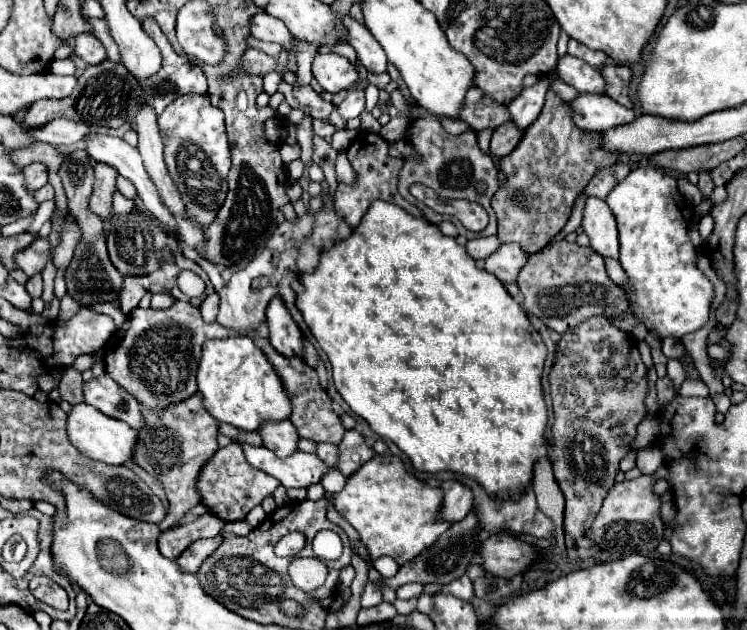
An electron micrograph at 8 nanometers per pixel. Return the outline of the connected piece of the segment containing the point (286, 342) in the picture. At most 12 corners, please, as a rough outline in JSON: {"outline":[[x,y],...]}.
{"outline":[[277,295],[267,305],[269,341],[303,355],[301,331]]}

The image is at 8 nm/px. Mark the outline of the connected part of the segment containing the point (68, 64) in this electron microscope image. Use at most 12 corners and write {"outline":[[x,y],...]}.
{"outline":[[71,59],[53,61],[49,73],[69,75],[75,73],[75,65]]}

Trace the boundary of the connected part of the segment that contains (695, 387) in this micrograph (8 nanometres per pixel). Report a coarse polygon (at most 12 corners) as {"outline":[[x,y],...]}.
{"outline":[[685,379],[679,389],[683,397],[709,397],[703,381]]}

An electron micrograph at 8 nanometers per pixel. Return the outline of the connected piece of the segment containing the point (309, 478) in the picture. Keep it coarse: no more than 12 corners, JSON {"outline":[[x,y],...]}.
{"outline":[[241,443],[253,467],[283,487],[309,487],[329,469],[315,453],[281,459]]}

